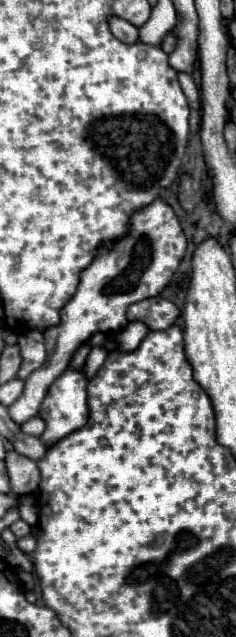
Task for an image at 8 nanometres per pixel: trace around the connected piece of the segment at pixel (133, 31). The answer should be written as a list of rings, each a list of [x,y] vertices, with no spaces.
[[[111,17],[109,27],[111,27],[111,33],[113,33],[119,41],[123,41],[123,43],[137,43],[137,41],[139,41],[139,29],[137,29],[135,25],[131,25],[129,21],[125,21],[125,19]]]

